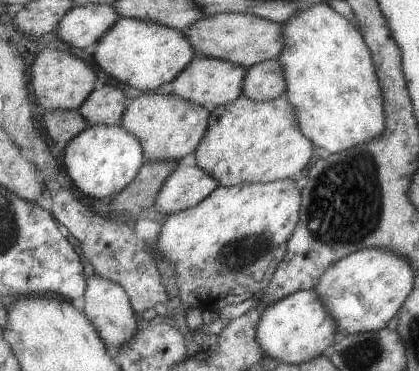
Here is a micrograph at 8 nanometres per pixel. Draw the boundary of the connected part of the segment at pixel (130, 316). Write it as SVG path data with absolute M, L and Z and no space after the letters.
M95 272L87 279L84 302L83 311L95 324L106 346L113 351L130 344L143 325L132 306L131 296L126 292L126 289L117 282L98 276Z

